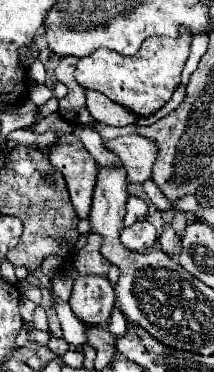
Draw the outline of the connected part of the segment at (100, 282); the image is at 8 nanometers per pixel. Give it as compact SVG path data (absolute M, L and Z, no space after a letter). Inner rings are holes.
M99 274L77 276L69 306L85 324L107 324L115 306L113 284L107 276Z

